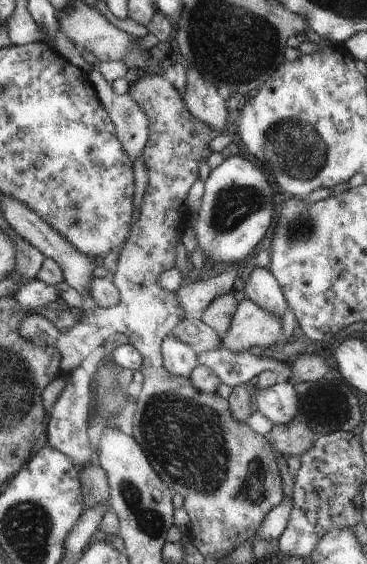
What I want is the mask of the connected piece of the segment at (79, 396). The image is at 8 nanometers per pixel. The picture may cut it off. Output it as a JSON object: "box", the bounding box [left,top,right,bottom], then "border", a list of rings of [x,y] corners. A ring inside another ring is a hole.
{"box":[42,365,95,470],"border":[[[78,365],[65,374],[65,377],[64,388],[48,410],[48,416],[42,429],[47,437],[46,445],[52,446],[60,453],[66,455],[66,457],[70,457],[72,463],[79,470],[95,462],[92,460],[92,452],[88,445],[88,436],[86,435],[86,429],[89,427],[88,421],[92,413],[91,375]]]}

